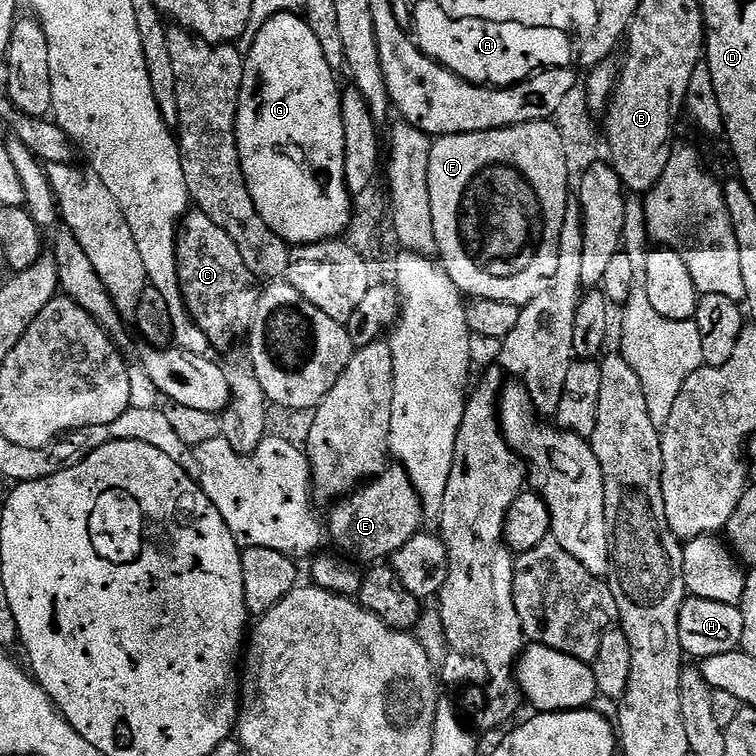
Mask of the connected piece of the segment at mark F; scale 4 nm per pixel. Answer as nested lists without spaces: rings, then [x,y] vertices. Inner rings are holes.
[[[531,120],[528,124],[515,124],[513,128],[495,128],[485,132],[439,137],[430,150],[430,210],[434,214],[438,260],[454,286],[458,286],[465,297],[477,300],[490,298],[494,302],[510,302],[523,306],[538,298],[538,294],[542,294],[542,290],[546,290],[546,286],[554,278],[554,270],[558,270],[559,235],[562,233],[563,218],[566,217],[570,197],[568,186],[570,179],[563,154],[563,138],[554,123],[547,120]]]

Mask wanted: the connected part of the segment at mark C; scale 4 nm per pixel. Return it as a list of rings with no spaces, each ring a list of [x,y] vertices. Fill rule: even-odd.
[[[192,210],[180,221],[176,253],[182,298],[193,322],[202,334],[206,334],[213,349],[228,348],[232,340],[247,337],[248,327],[254,322],[254,310],[258,310],[261,289],[257,287],[258,281],[250,266],[246,266],[242,259],[238,246],[234,246],[234,238],[230,238],[230,234],[226,234],[226,230],[207,214]]]

